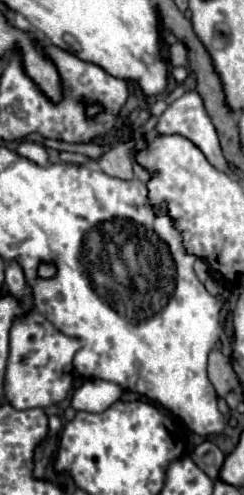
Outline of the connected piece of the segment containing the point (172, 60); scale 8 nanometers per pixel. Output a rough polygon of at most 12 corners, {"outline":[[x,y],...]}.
{"outline":[[181,43],[169,47],[169,65],[185,67],[185,47]]}

